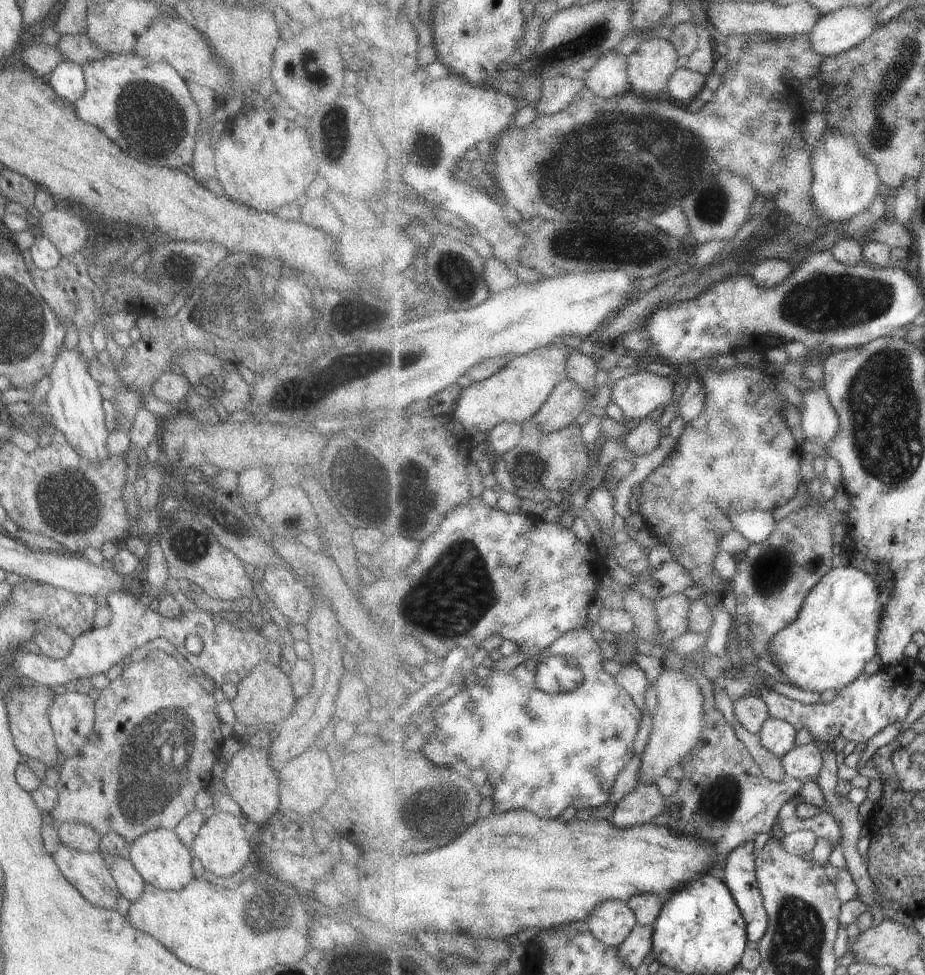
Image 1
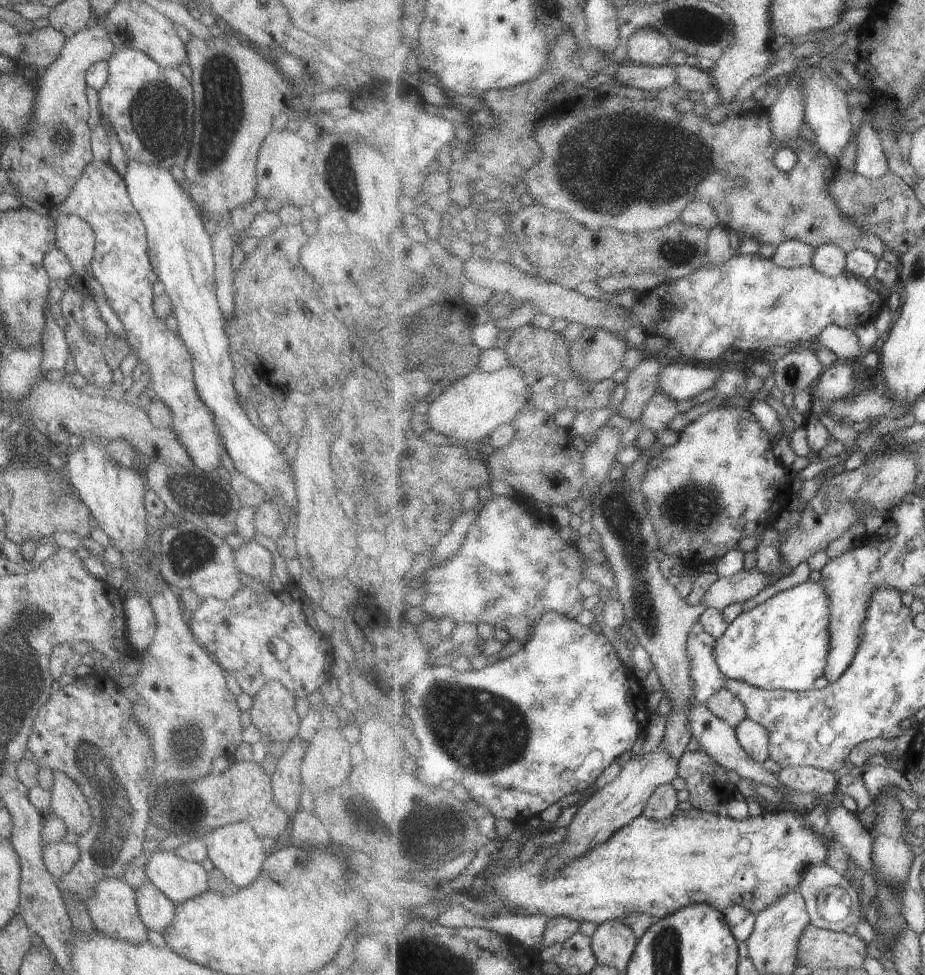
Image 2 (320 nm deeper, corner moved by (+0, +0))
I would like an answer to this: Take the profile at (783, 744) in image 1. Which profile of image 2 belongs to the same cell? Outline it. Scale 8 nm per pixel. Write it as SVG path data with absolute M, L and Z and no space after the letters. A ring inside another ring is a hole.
M747 718L735 730L745 752L755 762L763 763L771 759L771 732L763 724L757 724Z

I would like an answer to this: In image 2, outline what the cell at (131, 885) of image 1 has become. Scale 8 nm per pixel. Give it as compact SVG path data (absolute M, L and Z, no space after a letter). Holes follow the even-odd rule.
M149 880L133 889L139 920L147 931L161 933L173 920L173 904Z

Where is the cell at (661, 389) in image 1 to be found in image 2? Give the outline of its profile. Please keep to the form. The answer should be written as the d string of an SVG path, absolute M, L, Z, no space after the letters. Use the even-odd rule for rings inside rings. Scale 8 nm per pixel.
M665 364L659 376L659 392L667 392L677 402L691 401L701 392L715 389L715 384L721 376L723 376L721 368L705 368L693 364Z

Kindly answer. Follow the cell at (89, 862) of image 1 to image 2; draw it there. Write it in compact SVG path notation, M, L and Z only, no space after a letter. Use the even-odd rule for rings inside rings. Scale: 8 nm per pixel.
M107 876L93 884L91 890L93 894L83 900L83 904L96 930L109 938L117 938L131 944L148 940L145 926L138 918L133 889L129 888L125 881Z

